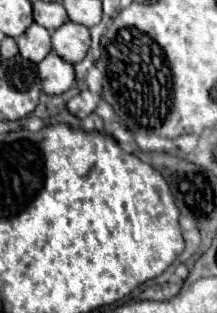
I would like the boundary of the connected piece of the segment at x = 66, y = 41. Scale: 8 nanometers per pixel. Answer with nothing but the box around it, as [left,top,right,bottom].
[52,22,90,64]

